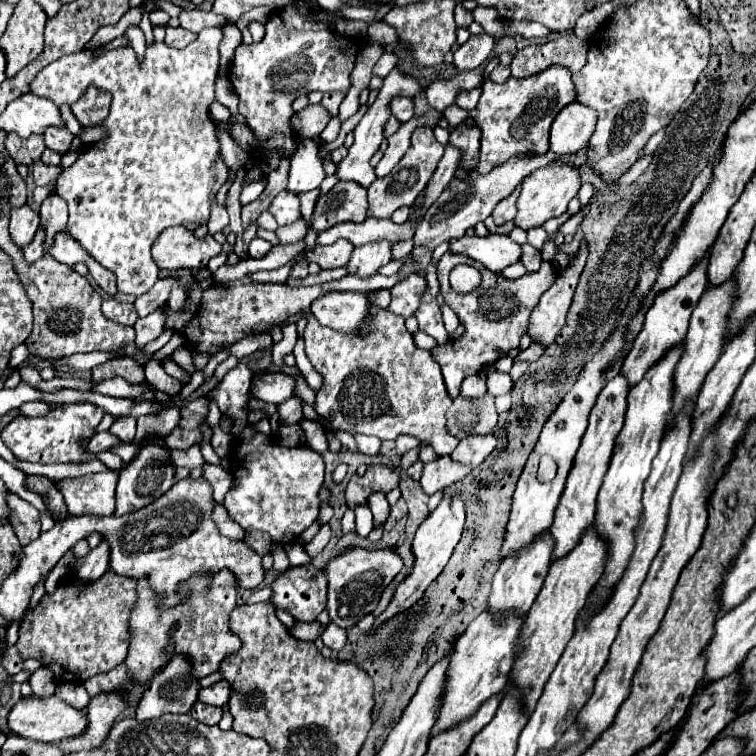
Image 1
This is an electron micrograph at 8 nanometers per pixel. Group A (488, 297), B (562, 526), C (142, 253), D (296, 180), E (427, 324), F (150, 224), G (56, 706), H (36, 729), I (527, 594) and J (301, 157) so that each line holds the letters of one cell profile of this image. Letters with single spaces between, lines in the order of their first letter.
A
B
C F
D J
E
G H
I

